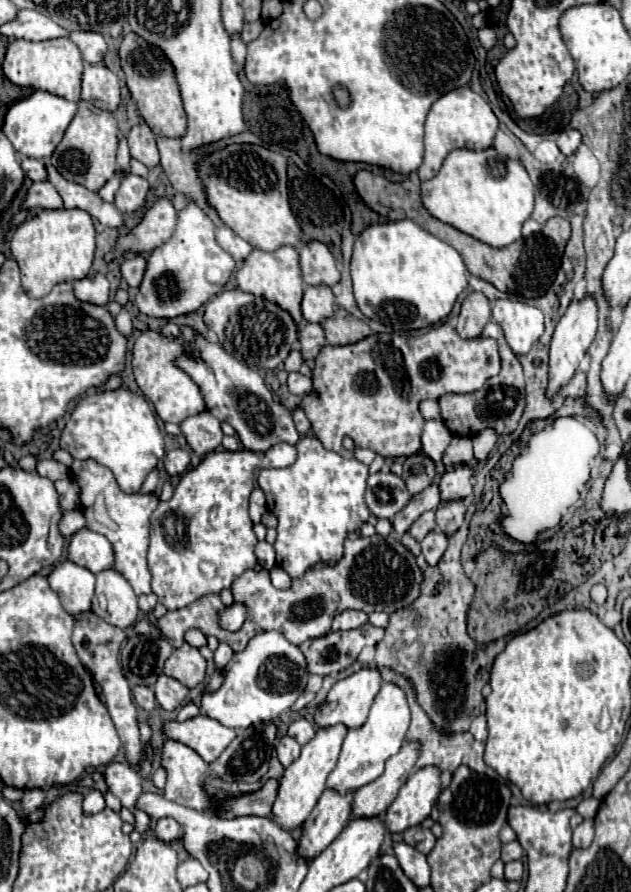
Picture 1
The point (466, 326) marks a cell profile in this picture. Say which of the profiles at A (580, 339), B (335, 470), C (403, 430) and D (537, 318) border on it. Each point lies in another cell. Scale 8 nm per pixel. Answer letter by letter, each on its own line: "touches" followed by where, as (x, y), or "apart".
A: apart
B: apart
C: touches (464, 336)
D: touches (491, 310)

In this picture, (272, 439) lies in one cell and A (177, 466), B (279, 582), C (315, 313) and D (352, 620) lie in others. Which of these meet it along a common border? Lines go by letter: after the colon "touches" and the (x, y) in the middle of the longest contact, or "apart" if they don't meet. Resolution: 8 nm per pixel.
A: apart
B: apart
C: apart
D: apart

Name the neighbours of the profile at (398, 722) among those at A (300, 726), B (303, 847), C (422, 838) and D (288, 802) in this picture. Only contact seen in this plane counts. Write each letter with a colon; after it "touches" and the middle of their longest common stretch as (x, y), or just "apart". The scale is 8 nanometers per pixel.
A: apart
B: touches (338, 792)
C: apart
D: touches (337, 759)

